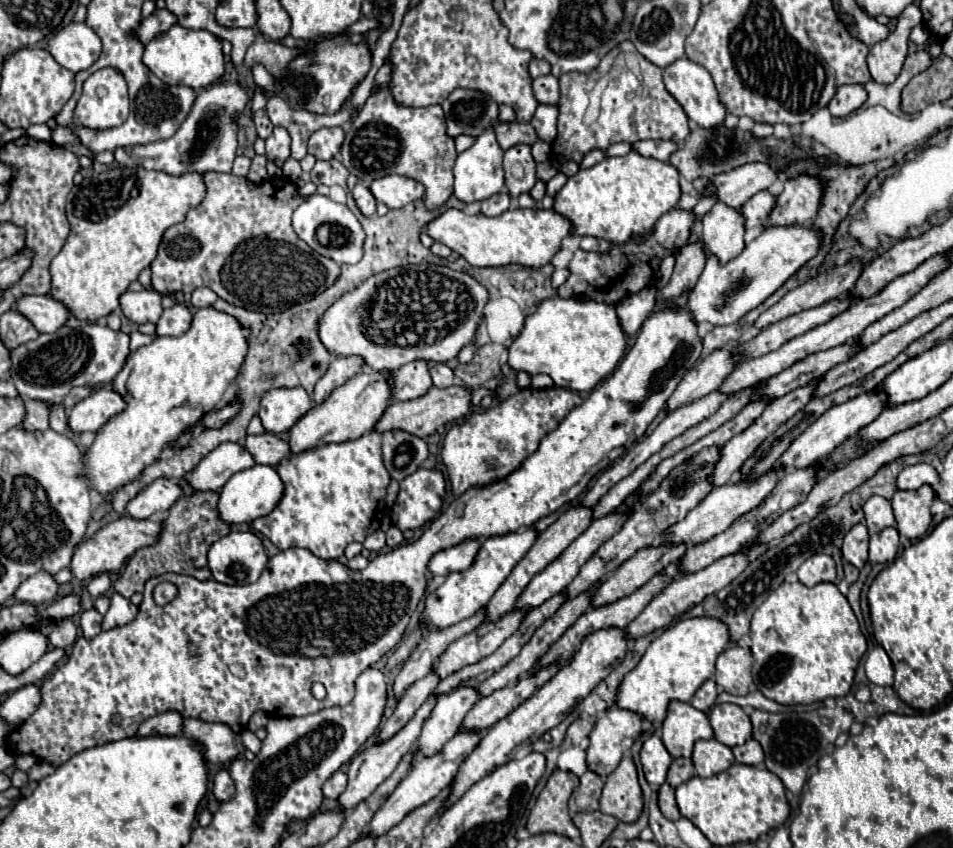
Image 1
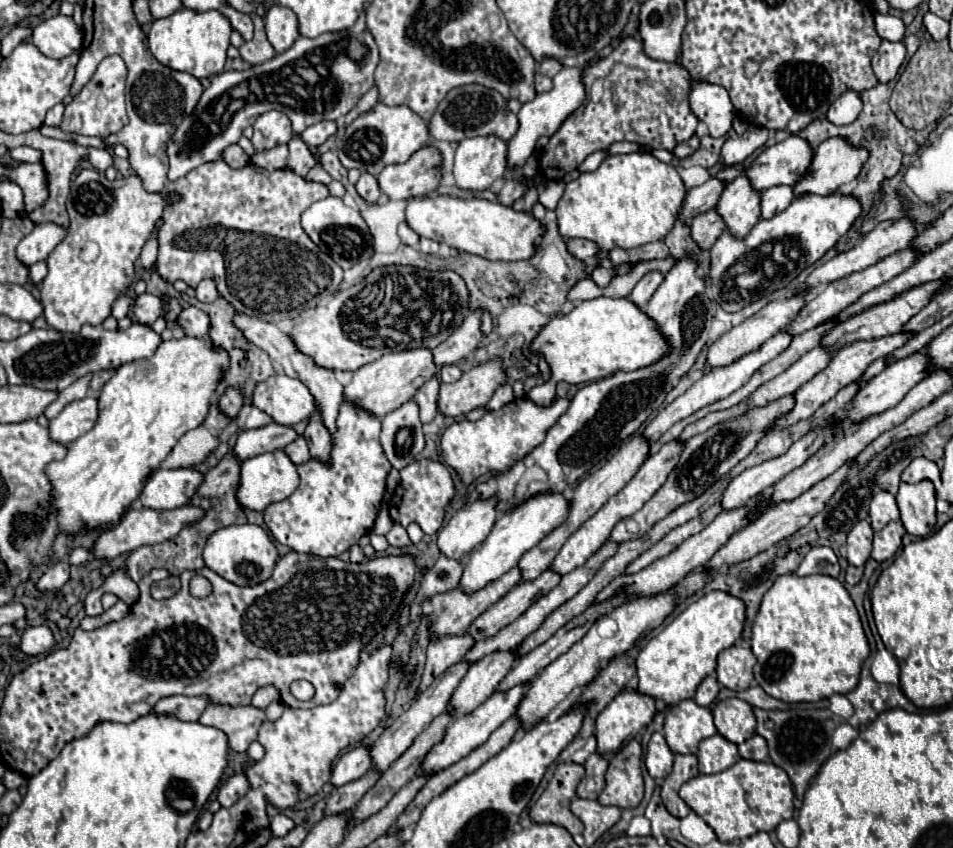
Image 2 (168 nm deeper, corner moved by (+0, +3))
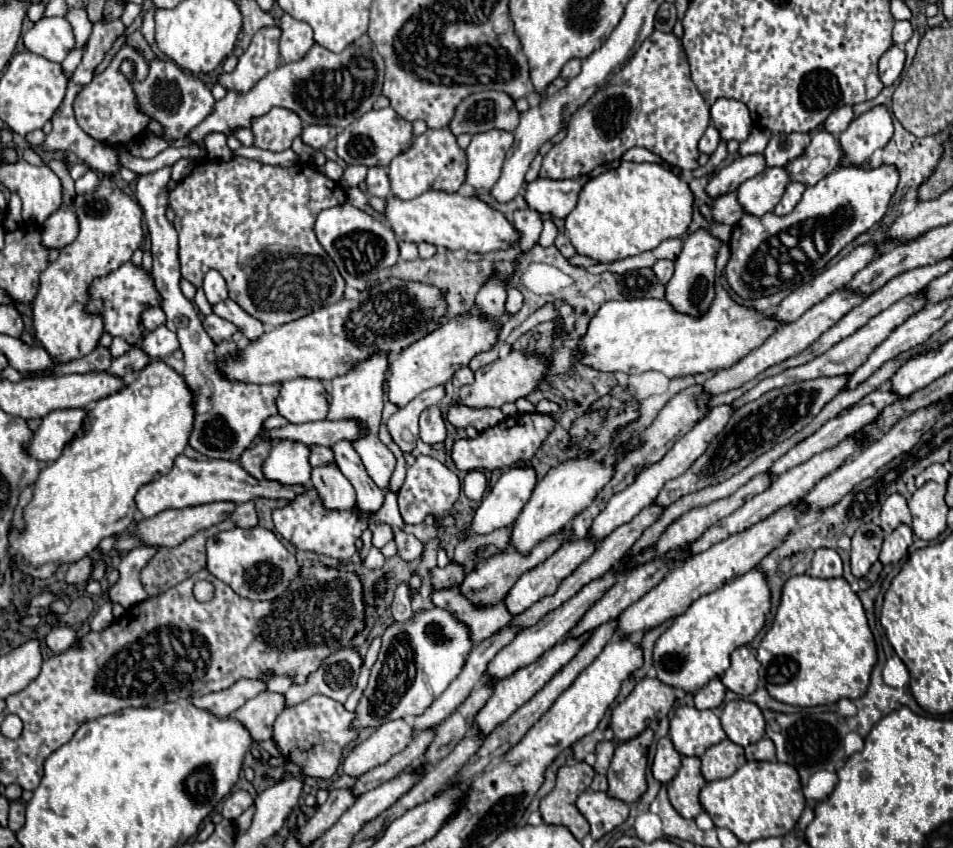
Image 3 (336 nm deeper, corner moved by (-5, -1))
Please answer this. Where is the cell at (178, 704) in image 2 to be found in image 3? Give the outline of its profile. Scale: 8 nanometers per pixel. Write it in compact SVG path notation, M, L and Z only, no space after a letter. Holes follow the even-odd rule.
M264 677L262 681L238 681L224 691L194 697L194 699L190 699L190 703L198 709L210 711L216 717L228 717L234 709L242 707L248 699L262 693L266 689L266 681L268 681L268 677Z

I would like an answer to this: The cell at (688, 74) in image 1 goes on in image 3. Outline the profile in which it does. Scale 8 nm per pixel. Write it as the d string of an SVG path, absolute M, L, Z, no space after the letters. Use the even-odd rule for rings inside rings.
M726 97L716 99L716 103L710 107L710 117L712 117L712 125L718 129L724 141L730 139L744 141L752 129L752 121L746 105L734 99L726 99Z

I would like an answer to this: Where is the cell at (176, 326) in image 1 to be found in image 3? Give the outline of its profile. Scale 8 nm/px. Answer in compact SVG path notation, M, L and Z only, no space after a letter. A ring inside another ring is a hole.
M208 315L208 317L204 317L202 327L204 327L204 331L210 335L210 339L212 339L214 343L224 341L224 339L230 339L230 337L238 331L238 327L230 325L230 321L224 321L224 319L218 317L218 315Z

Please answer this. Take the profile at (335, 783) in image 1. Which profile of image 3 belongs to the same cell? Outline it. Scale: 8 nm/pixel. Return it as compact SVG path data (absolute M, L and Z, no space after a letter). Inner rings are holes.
M388 721L350 751L350 755L342 763L342 771L348 777L356 779L366 771L384 765L390 757L400 753L412 741L412 737L414 731L406 721Z

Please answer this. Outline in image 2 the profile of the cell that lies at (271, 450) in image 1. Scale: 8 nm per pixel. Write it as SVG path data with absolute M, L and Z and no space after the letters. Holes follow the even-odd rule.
M303 437L295 439L293 443L289 443L289 445L285 447L285 453L287 453L287 455L291 457L291 461L297 463L297 465L301 465L301 463L305 463L305 461L311 459L311 455L309 455L309 447L307 447L307 441L305 441Z

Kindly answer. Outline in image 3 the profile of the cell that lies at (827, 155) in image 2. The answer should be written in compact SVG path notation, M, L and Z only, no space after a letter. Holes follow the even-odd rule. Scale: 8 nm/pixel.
M874 107L868 113L856 117L846 131L838 135L844 159L838 167L866 165L876 149L884 149L892 139L892 119L886 107Z

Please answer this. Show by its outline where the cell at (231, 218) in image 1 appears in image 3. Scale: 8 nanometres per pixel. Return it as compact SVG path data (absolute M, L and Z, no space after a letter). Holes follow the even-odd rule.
M234 157L228 163L206 159L170 191L170 207L176 213L174 229L178 231L180 273L198 289L206 271L216 269L228 283L230 299L268 327L280 327L306 317L320 307L340 301L344 295L346 283L342 275L314 235L316 215L344 201L346 191L308 163L284 169L244 157Z

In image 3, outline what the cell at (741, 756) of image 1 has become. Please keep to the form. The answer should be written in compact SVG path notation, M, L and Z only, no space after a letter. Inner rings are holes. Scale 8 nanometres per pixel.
M764 737L758 743L746 747L746 759L748 761L776 761L776 751L774 751L774 743Z

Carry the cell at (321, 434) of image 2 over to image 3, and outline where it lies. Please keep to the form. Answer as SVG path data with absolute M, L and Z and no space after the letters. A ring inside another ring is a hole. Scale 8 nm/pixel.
M334 463L312 469L312 485L328 509L350 509L356 503L354 487Z

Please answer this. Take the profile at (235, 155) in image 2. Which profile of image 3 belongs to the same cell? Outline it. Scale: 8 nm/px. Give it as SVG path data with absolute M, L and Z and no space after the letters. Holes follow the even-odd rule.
M212 133L210 137L206 137L206 151L210 161L230 161L234 157L222 133Z

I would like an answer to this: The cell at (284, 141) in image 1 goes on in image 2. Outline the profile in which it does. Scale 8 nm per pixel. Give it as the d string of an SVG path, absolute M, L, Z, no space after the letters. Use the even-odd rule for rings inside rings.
M269 111L257 117L257 121L253 123L253 131L255 133L251 137L251 143L255 151L265 151L275 145L289 143L289 139L293 137L291 121L281 111Z

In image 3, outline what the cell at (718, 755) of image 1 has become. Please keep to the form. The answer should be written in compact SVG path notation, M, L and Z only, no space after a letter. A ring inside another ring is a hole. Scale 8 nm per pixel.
M730 739L720 741L718 745L712 745L702 755L702 775L706 781L716 781L734 775L742 763L746 763L744 749L740 745L734 745Z

